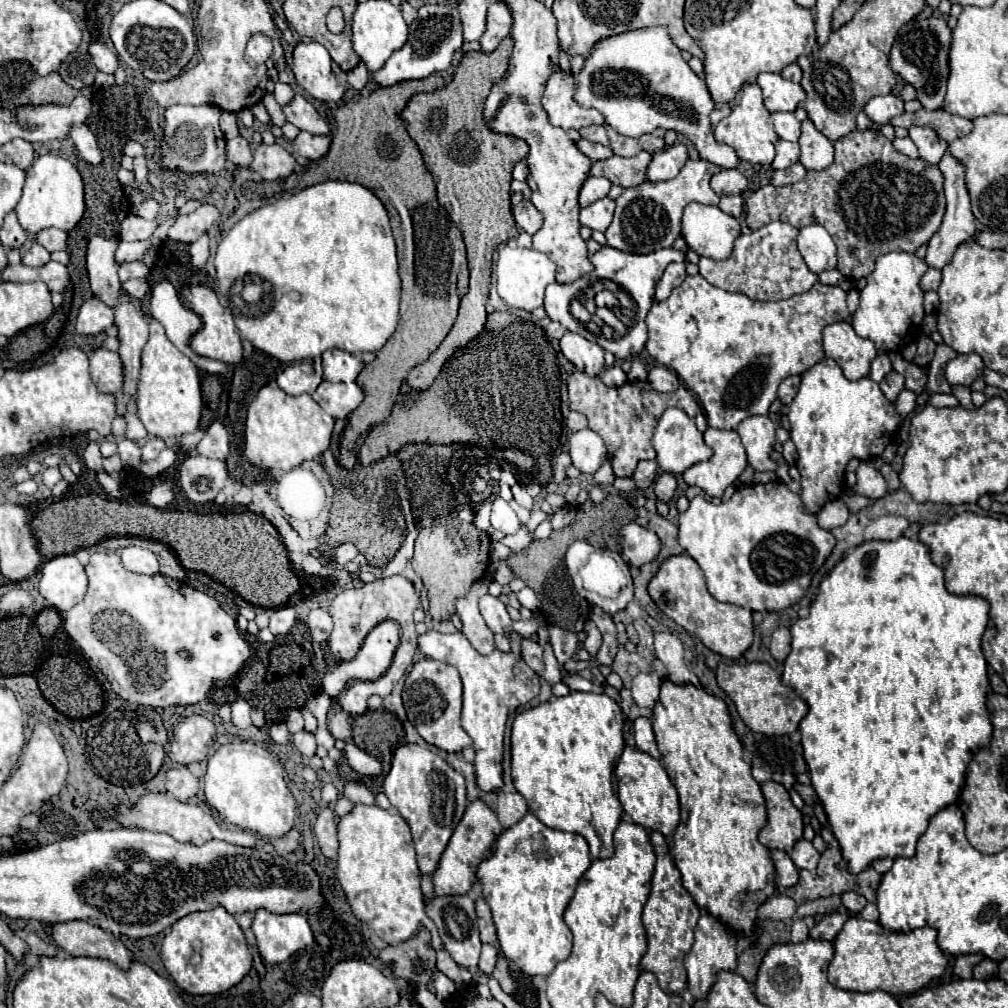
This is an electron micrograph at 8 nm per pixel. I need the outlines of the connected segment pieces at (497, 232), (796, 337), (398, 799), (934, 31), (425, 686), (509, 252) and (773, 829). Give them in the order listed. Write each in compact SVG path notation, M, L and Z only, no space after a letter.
M506 37L492 53L468 51L462 57L462 63L458 65L450 85L446 85L440 91L414 95L402 113L406 131L420 147L424 163L436 181L438 203L448 211L448 215L458 225L458 229L462 223L470 275L468 293L460 301L460 313L452 331L446 335L442 345L422 365L416 365L408 373L406 381L414 389L428 389L438 377L446 359L458 347L468 345L474 337L482 333L488 315L484 307L486 307L488 289L490 289L492 253L502 241L518 237L518 229L510 212L510 185L512 169L518 161L522 161L528 155L528 145L526 141L518 137L494 133L486 125L484 115L482 115L484 101L494 85L492 77L506 75L512 47L514 47L514 41Z
M694 275L694 277L686 277L684 283L680 287L676 287L672 291L672 295L666 299L666 301L660 301L660 303L654 303L648 317L646 317L646 325L648 325L648 341L646 341L646 351L662 365L666 365L668 369L676 371L678 377L698 395L698 399L702 401L702 407L704 407L704 413L706 413L706 421L710 427L714 429L736 429L740 421L744 421L746 417L752 417L752 415L768 415L768 409L772 405L772 401L778 397L778 385L784 377L790 377L790 375L802 375L806 369L810 369L812 365L816 365L820 359L822 359L822 329L830 323L836 323L836 321L844 321L848 319L850 313L848 313L848 307L846 307L846 293L840 289L840 287L834 287L834 285L824 285L824 283L814 283L810 291L802 293L802 295L794 295L794 297L788 297L788 299L782 299L782 301L752 301L748 299L746 295L740 295L740 293L728 293L724 289L718 289L714 285L710 285L702 275Z
M408 743L408 745L400 745L394 751L392 769L384 777L382 787L390 803L398 809L398 813L406 819L406 823L412 829L420 873L432 875L466 809L464 777L456 773L436 753L420 745Z
M932 15L928 19L912 19L896 35L890 53L890 65L894 73L898 73L904 81L916 87L918 101L924 105L924 109L934 111L942 107L946 95L946 81L950 73L948 65L950 45L952 45L952 31L942 15Z
M432 659L418 661L406 679L404 689L404 707L408 711L408 719L414 723L420 737L442 749L442 751L462 751L464 747L472 745L472 739L460 725L460 711L462 711L462 679L456 667Z
M508 241L498 249L496 289L500 299L512 309L534 311L536 307L540 307L544 299L544 289L548 283L554 281L554 273L556 273L556 265L536 249L524 249L516 241Z
M762 783L762 793L766 799L768 821L762 827L758 841L768 849L782 849L790 853L796 841L802 839L802 813L794 807L788 791L780 783Z

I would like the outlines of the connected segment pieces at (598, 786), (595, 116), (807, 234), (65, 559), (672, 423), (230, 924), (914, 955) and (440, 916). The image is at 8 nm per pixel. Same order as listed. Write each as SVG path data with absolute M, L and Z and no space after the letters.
M582 691L540 703L538 707L520 713L512 723L512 779L516 791L526 799L530 812L546 827L580 833L588 841L594 859L608 859L614 855L612 835L624 815L618 801L616 781L612 779L616 757L620 757L624 749L622 727L624 715L614 699L606 693Z
M554 67L554 73L546 83L542 107L548 113L548 121L564 131L604 123L598 109L582 109L582 105L574 101L574 75L564 73L560 67Z
M806 225L800 229L798 251L814 273L836 267L836 245L822 225Z
M58 555L44 563L40 579L40 595L58 609L66 613L86 595L86 571L76 555Z
M670 407L670 409L666 409L666 413L662 413L662 417L660 417L658 425L656 425L654 437L652 437L652 445L656 449L656 455L658 455L656 461L658 461L660 469L666 471L666 473L674 473L674 475L684 473L694 463L708 461L714 455L714 451L704 443L704 437L698 431L698 427L694 425L694 419L690 419L678 407Z
M222 907L182 917L170 927L162 943L162 963L176 985L190 995L218 995L240 983L252 967L246 937L234 917Z
M858 915L850 917L834 939L834 959L828 967L828 979L834 987L846 991L876 991L882 989L890 995L916 993L932 979L940 977L948 965L946 955L936 943L932 927L914 929L908 933L894 933L876 921L866 921Z
M468 895L460 897L434 897L434 901L426 907L430 919L436 923L440 939L444 941L444 949L452 955L452 959L466 967L466 969L476 969L478 967L478 957L480 957L480 935L478 935L478 923L476 923L476 913L474 913L474 901Z

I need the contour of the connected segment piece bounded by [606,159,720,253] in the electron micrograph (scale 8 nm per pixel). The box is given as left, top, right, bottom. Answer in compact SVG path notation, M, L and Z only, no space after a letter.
M688 159L682 171L670 181L644 181L642 185L624 189L616 199L614 221L606 229L606 243L620 251L650 253L662 247L672 247L674 239L680 237L680 215L690 201L718 205L720 197L710 189L710 177L720 171L718 165L704 159Z

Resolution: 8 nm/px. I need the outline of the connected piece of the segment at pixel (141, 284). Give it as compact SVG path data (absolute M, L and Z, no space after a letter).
M130 279L124 283L124 289L130 293L130 297L142 299L148 291L148 279Z

